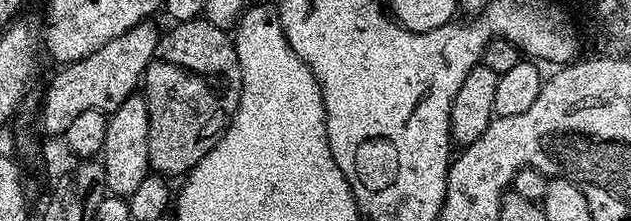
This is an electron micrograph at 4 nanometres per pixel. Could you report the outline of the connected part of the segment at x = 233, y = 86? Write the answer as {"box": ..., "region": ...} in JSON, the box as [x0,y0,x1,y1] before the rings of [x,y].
{"box":[142,17,242,177],"region":[[[203,17],[191,19],[185,23],[177,23],[169,26],[169,28],[168,32],[164,31],[159,36],[155,58],[149,61],[142,80],[142,94],[148,106],[148,116],[150,117],[150,137],[148,138],[150,157],[148,158],[148,166],[158,175],[165,177],[180,175],[179,177],[184,177],[187,176],[194,165],[198,165],[198,161],[202,161],[202,157],[206,157],[206,153],[210,153],[210,149],[214,149],[216,142],[224,136],[224,130],[232,124],[232,118],[238,109],[238,101],[242,93],[242,65],[238,65],[238,53],[236,52],[236,44],[233,36],[228,31],[218,29],[218,25],[210,25],[208,19]]]}

